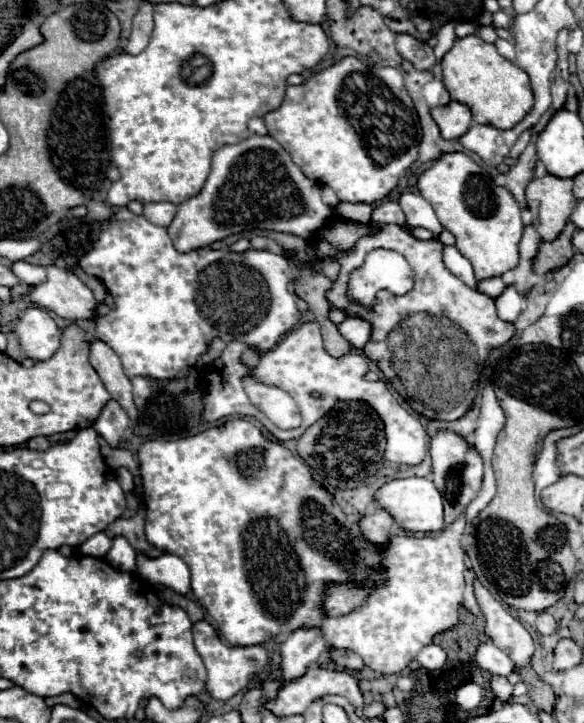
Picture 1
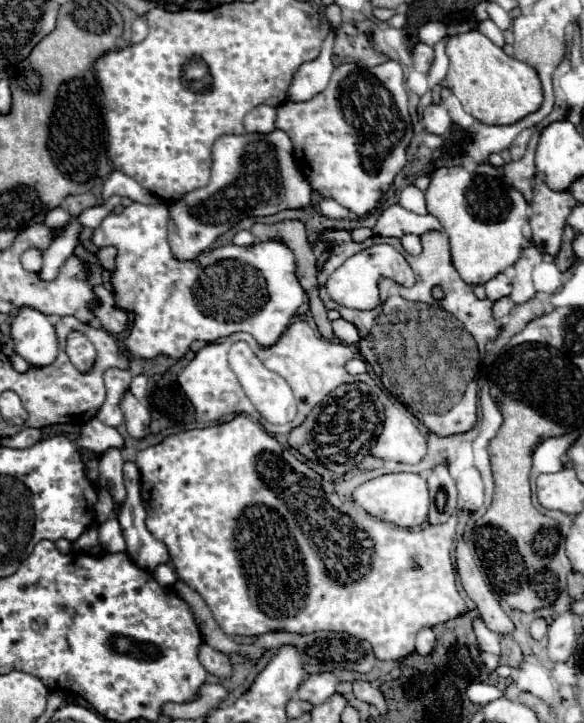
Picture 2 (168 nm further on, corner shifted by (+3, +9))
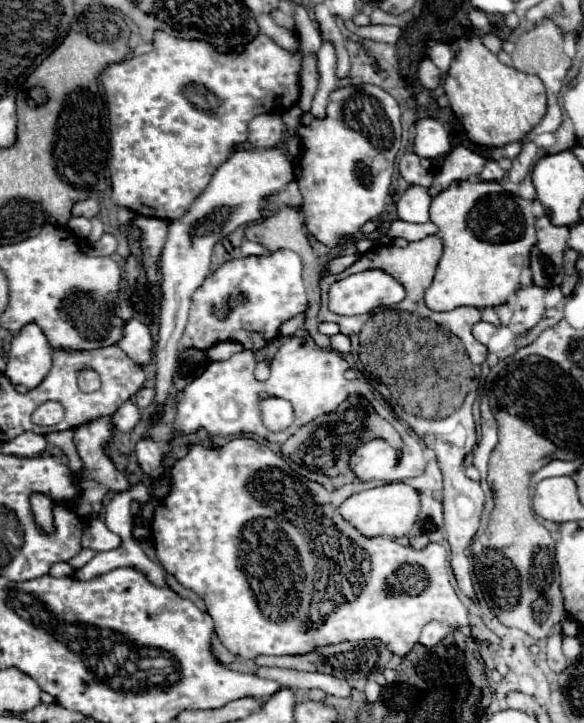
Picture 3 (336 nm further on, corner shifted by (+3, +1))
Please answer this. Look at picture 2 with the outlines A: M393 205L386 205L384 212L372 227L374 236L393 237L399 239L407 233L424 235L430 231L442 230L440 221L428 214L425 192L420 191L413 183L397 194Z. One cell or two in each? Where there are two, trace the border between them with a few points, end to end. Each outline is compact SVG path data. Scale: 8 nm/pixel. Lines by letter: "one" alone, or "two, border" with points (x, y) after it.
A: two, border (395, 202), (418, 214), (427, 214)

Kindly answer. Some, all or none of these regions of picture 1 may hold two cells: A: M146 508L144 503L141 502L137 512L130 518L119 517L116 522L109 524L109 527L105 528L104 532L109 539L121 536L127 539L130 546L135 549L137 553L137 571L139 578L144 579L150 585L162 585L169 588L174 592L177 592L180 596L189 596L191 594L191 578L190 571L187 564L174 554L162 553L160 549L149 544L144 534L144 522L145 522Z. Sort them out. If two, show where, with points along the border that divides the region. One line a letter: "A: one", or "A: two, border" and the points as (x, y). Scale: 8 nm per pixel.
A: two, border (137, 553), (145, 554), (148, 557), (156, 557), (162, 554)

